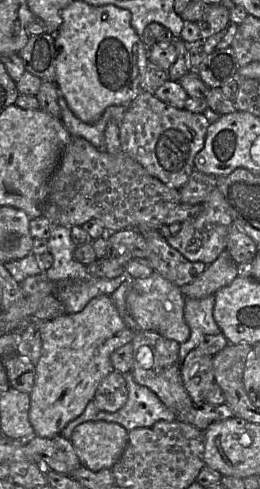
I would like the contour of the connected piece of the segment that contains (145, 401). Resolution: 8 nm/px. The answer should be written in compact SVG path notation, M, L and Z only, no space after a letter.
M130 372L122 374L128 389L125 405L116 412L99 410L91 400L83 413L69 422L60 436L70 440L73 430L88 421L105 421L121 425L128 432L136 428L151 427L157 421L173 421L175 414L149 388L136 383Z

